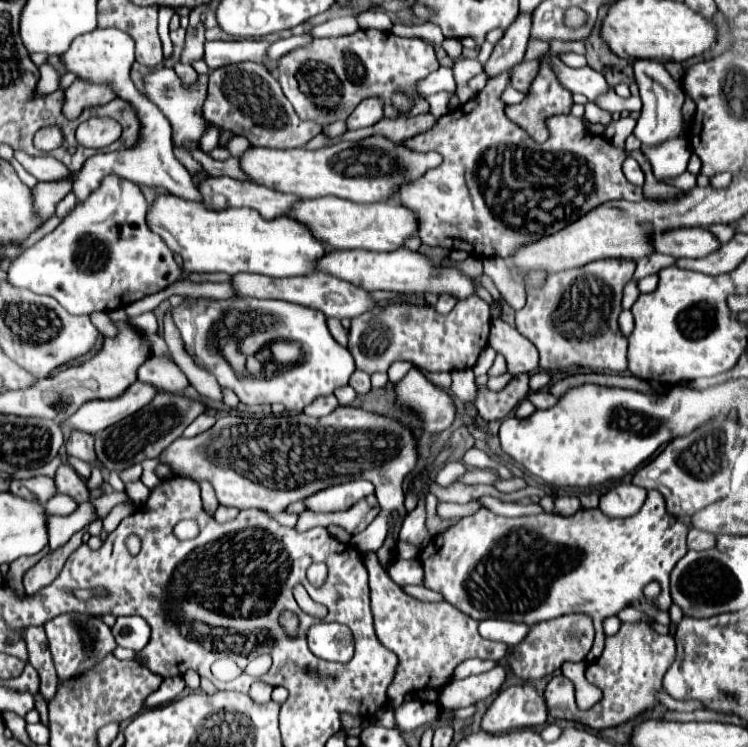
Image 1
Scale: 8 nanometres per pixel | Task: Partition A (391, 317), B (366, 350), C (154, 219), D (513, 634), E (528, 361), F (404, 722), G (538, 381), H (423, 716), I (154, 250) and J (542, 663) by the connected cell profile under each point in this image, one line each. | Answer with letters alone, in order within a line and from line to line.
A B
C
D
E
F H
G
I
J

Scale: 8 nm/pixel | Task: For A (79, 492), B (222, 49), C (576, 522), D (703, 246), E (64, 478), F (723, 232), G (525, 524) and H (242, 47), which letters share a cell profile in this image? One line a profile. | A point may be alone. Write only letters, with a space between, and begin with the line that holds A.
A E
B H
C G
D
F

